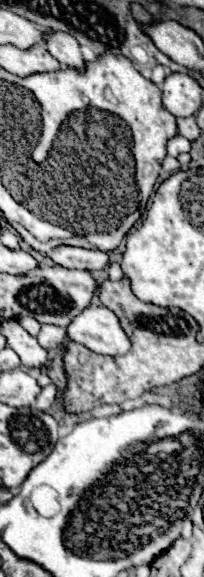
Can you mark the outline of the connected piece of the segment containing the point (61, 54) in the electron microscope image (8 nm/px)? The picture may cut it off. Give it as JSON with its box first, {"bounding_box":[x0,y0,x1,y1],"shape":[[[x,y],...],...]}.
{"bounding_box":[44,30,84,68],"shape":[[[46,30],[46,40],[44,40],[48,52],[62,64],[62,66],[72,66],[72,68],[80,68],[84,66],[84,56],[80,52],[80,46],[76,42],[74,36],[70,36],[68,32],[54,32],[54,30]]]}

